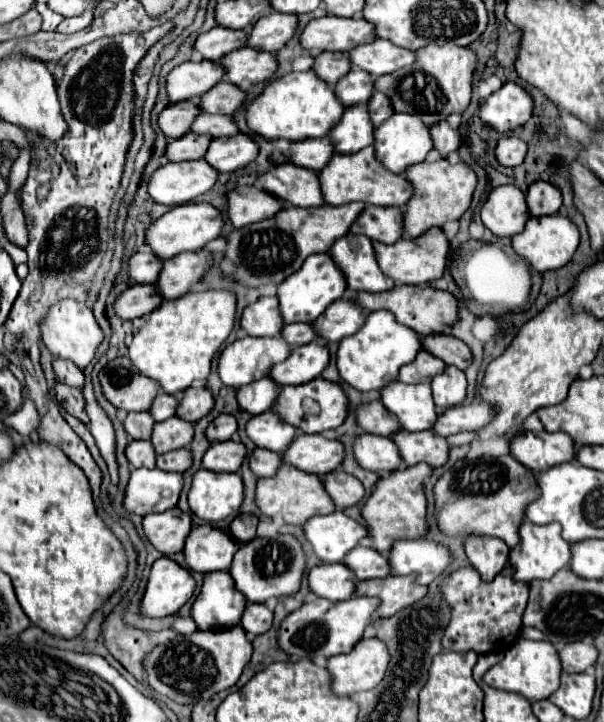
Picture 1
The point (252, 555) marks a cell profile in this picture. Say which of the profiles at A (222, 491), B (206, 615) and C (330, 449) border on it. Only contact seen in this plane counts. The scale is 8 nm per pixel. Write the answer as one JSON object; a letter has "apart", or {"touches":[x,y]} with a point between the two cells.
{"A":"apart","B":{"touches":[236,588]},"C":"apart"}

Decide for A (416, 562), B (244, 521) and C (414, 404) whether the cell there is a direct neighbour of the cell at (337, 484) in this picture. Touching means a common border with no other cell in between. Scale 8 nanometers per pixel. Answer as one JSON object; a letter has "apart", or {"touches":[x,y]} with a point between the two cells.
{"A":"apart","B":"apart","C":"apart"}

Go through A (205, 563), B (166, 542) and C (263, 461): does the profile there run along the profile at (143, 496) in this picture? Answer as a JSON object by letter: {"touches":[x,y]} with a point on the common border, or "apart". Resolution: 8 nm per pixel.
{"A":"apart","B":{"touches":[161,511]},"C":"apart"}

